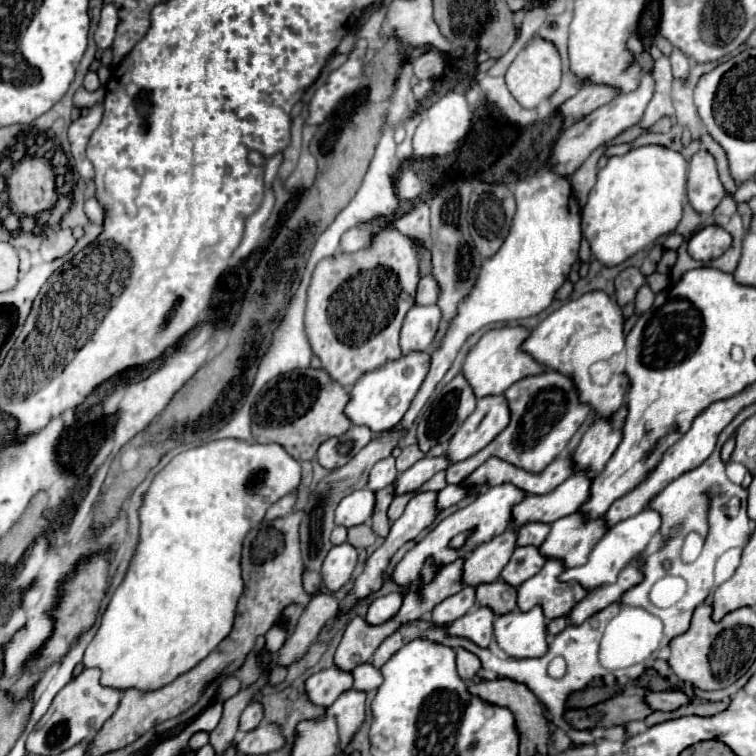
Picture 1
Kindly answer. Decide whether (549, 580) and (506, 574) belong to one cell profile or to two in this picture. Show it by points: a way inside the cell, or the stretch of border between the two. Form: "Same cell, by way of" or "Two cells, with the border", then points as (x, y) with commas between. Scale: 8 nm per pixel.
Two cells, with the border (518, 588), (521, 583), (539, 573), (548, 559)

